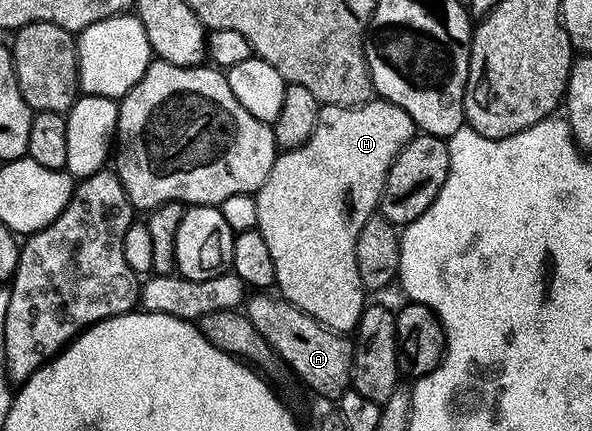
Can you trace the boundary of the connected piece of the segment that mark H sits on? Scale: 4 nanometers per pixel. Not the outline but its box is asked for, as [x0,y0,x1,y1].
[255,97,417,333]

